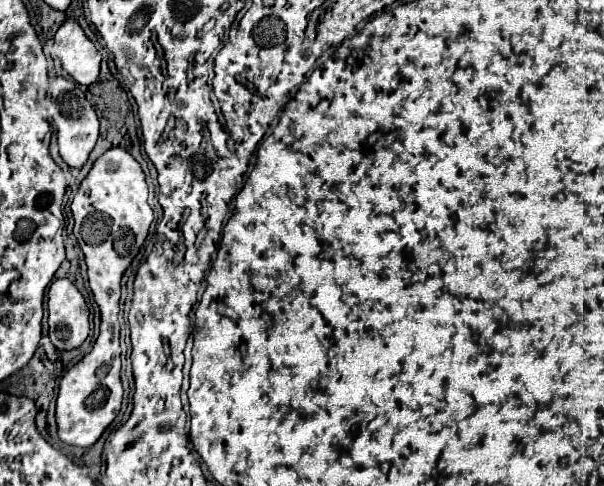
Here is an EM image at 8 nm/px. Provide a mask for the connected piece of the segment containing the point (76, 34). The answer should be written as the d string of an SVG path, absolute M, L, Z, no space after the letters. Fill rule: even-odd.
M67 19L54 36L53 50L45 50L50 85L57 76L70 78L79 85L91 85L99 77L101 53L85 37L77 21Z

